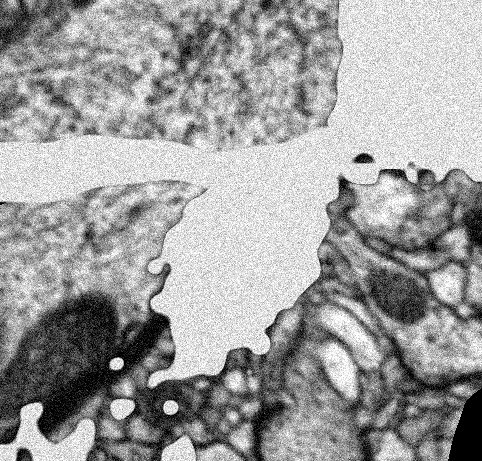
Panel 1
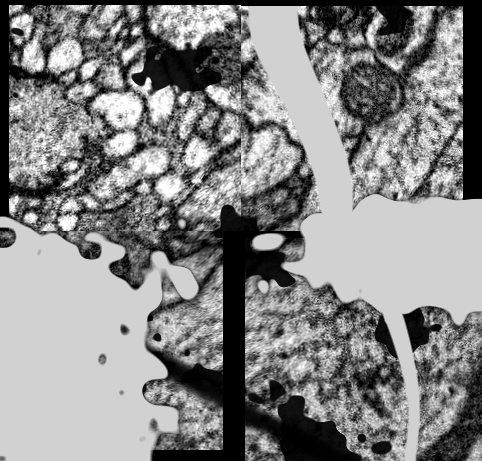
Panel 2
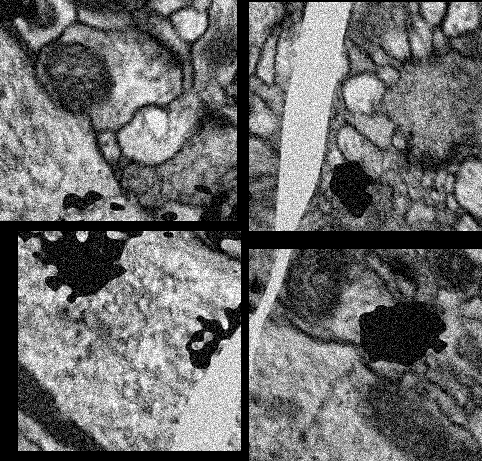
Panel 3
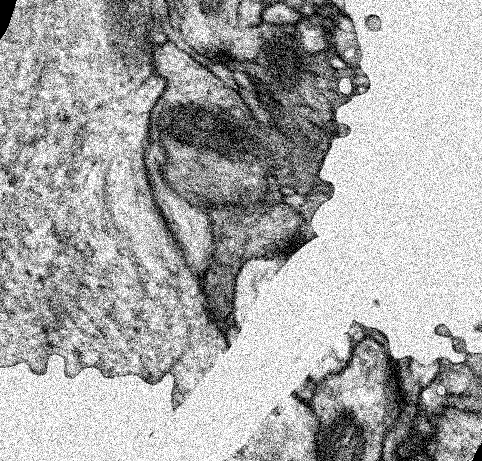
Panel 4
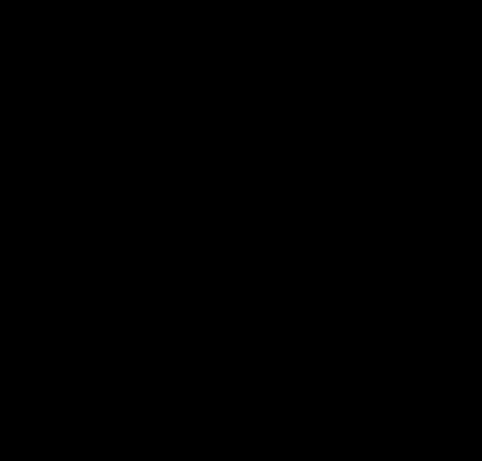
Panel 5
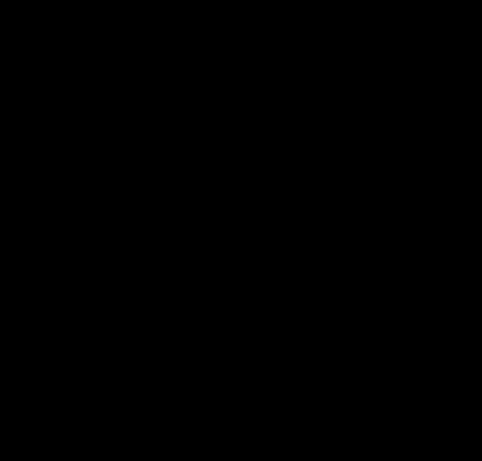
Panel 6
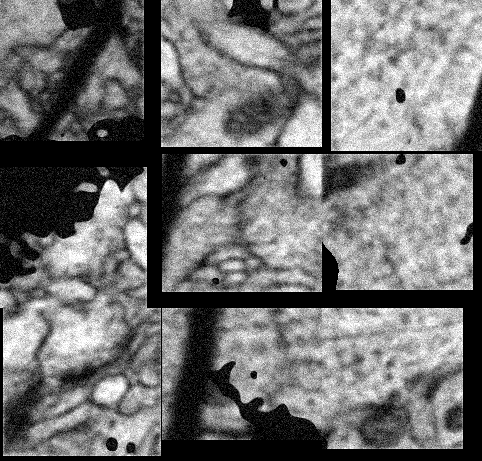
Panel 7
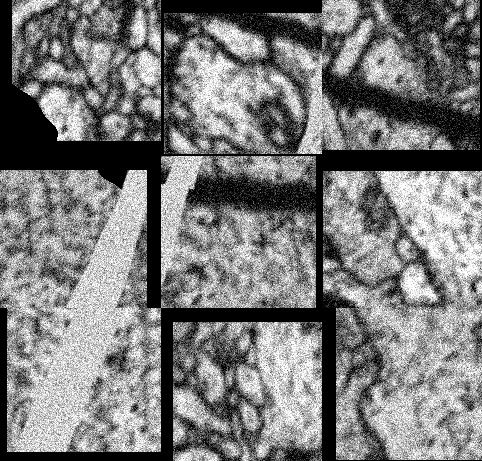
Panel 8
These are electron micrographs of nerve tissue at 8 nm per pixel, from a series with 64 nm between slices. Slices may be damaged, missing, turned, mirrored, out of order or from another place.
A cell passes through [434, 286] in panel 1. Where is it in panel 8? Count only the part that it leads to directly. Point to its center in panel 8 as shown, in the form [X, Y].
[150, 69]

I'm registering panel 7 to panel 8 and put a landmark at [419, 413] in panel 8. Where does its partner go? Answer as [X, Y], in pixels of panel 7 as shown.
[468, 82]

